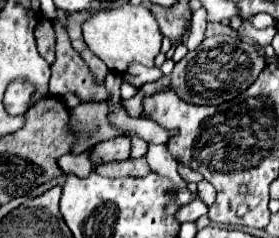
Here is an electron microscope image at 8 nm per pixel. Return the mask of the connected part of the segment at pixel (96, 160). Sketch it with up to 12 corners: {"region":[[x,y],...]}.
{"region":[[130,140],[90,148],[92,166],[130,158]]}

